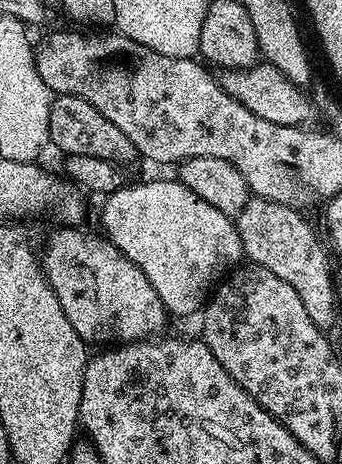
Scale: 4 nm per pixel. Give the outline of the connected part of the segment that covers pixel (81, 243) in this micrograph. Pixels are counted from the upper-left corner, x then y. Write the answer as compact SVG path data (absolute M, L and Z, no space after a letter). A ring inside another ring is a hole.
M62 226L46 240L40 263L46 280L60 302L60 310L72 322L72 330L87 345L132 344L159 335L168 313L145 274L105 235L81 232L78 226Z

